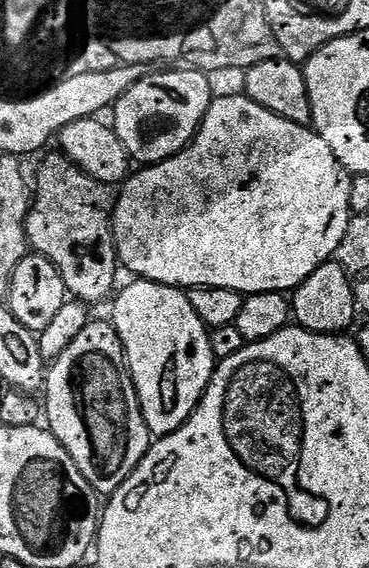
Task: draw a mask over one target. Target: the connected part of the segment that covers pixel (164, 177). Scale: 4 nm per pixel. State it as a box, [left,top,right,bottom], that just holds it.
[112,94,352,296]

